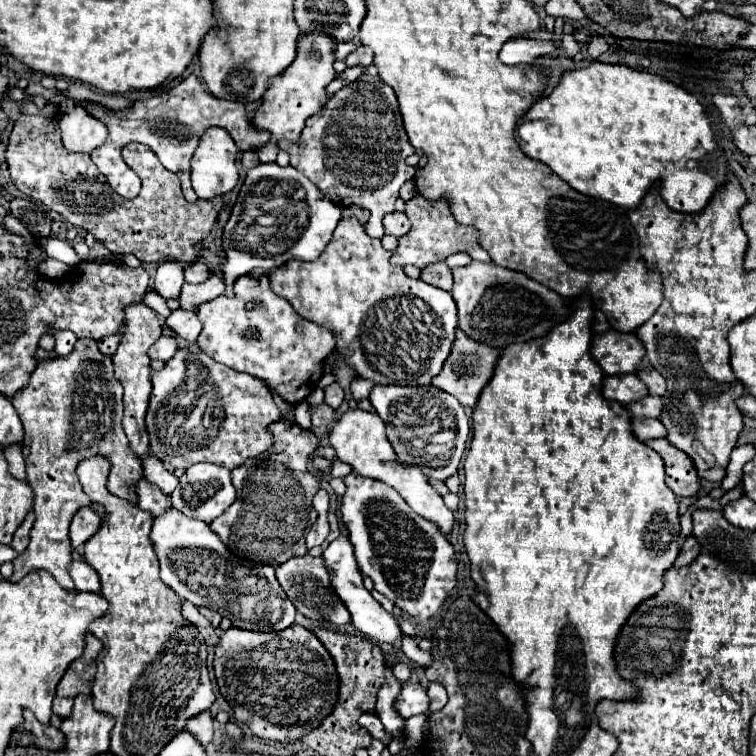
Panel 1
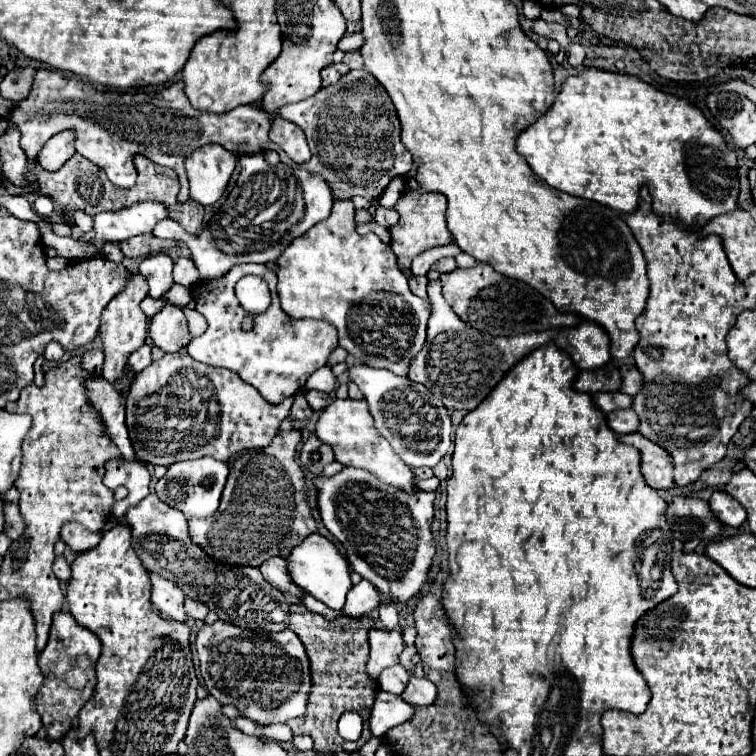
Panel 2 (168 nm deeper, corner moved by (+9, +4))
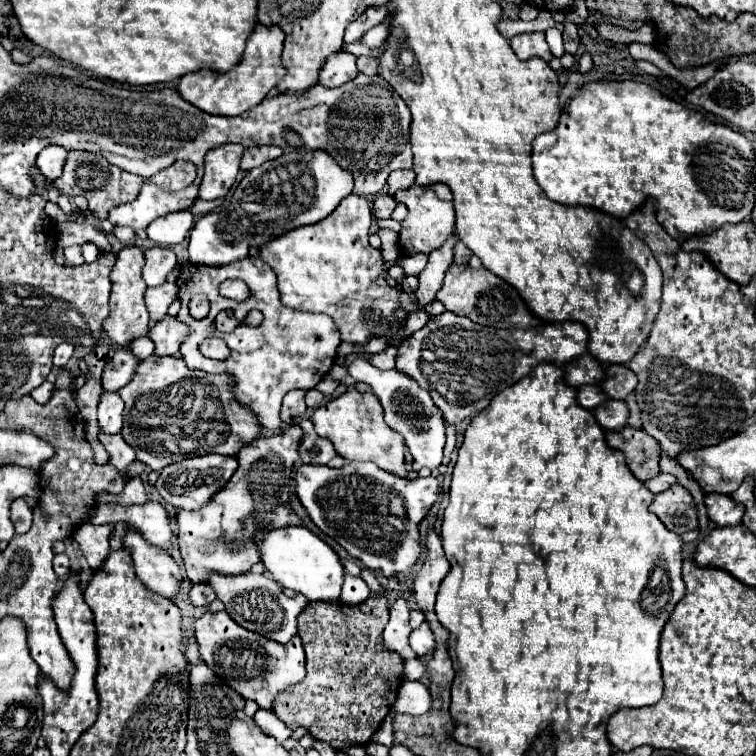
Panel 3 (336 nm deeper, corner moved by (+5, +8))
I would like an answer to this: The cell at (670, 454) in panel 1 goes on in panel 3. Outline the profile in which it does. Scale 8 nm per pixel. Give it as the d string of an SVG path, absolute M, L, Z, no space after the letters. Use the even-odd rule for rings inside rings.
M624 425L624 429L606 431L604 437L606 437L608 447L624 453L626 465L636 479L646 481L660 473L660 469L658 469L660 443L656 439L652 439L646 431Z

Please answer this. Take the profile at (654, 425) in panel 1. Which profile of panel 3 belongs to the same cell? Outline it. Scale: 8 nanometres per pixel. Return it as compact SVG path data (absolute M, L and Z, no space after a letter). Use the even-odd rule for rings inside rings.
M604 401L604 405L598 405L594 411L594 417L602 429L616 431L622 429L628 421L628 407L624 401Z

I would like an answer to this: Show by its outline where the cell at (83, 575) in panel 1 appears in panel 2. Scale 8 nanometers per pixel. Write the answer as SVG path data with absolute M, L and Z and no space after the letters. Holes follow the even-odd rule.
M56 557L54 561L54 575L62 581L62 583L68 583L70 581L70 565L64 557Z

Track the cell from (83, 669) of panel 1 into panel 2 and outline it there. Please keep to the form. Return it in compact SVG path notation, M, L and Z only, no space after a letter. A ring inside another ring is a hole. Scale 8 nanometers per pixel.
M66 611L54 615L48 645L40 651L44 685L36 695L36 709L48 731L48 739L62 739L66 731L72 727L74 717L78 715L82 705L90 699L92 689L96 685L94 665L98 655L100 655L100 639L92 631L80 627L74 621L74 617Z

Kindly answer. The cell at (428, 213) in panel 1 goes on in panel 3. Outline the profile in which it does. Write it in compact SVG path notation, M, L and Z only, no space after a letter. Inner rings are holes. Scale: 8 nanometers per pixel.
M434 183L434 185L412 185L410 189L396 191L394 199L398 203L404 203L408 209L406 219L402 221L400 229L400 247L406 255L414 253L430 253L438 249L446 237L454 231L454 205L452 205L452 193L448 185L444 183Z

